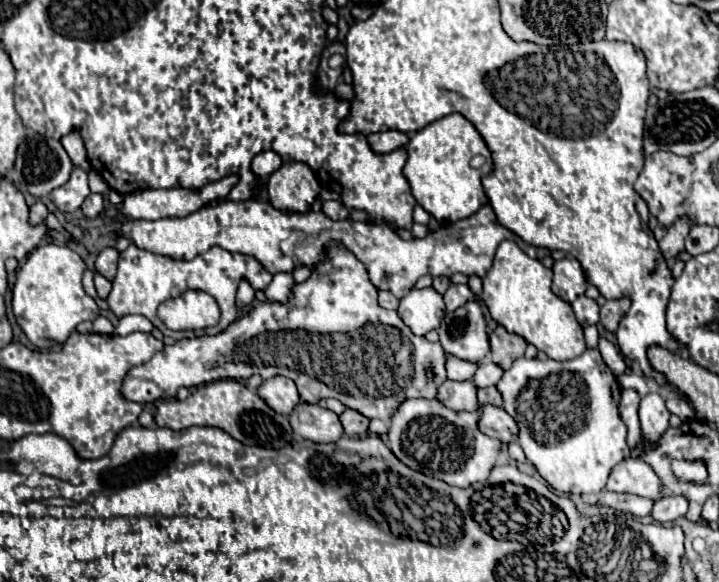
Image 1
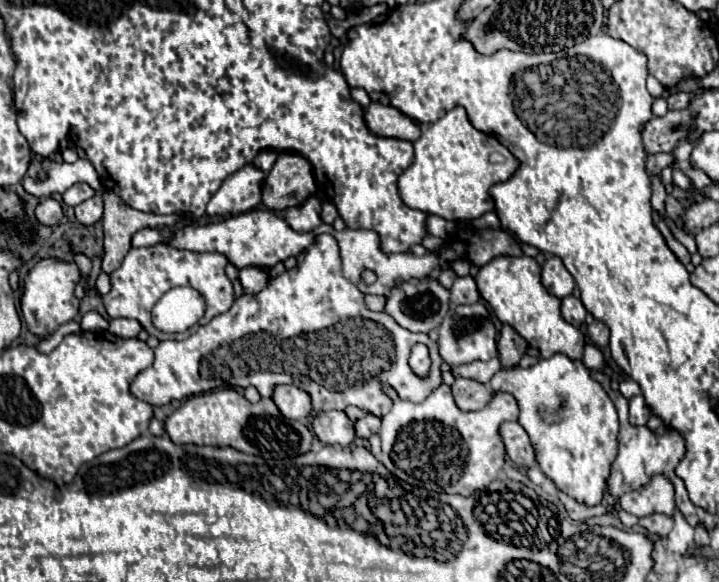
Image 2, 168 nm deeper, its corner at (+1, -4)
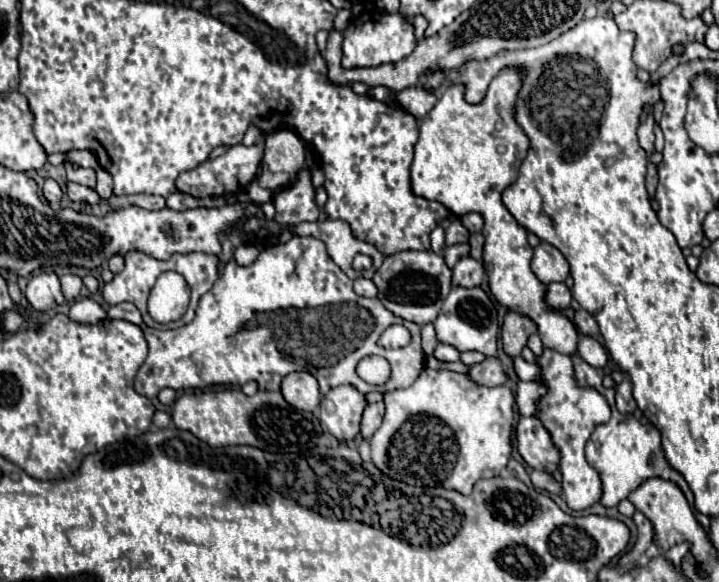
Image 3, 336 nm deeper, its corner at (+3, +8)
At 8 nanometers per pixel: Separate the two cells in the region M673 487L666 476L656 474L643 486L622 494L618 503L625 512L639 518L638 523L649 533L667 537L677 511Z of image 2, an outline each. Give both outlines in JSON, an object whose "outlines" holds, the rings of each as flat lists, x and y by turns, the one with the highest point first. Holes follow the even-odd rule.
{"outlines":[[[656,474,643,486,622,494,618,503,625,512,637,518,655,512,675,515,677,509,673,487,666,476]],[[655,512,649,516,639,518,639,524,644,527,649,533,654,533,658,536,667,537,674,526,674,515,667,515]]]}

